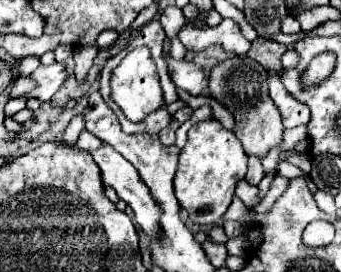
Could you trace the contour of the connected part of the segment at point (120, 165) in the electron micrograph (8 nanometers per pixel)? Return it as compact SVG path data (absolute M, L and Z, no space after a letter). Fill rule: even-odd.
M102 144L102 148L88 152L94 162L100 168L102 182L116 190L118 198L124 200L136 216L136 222L142 226L142 230L150 238L162 238L160 234L160 206L152 202L152 194L148 194L148 188L140 182L140 176L136 174L134 166L126 162L112 146Z

